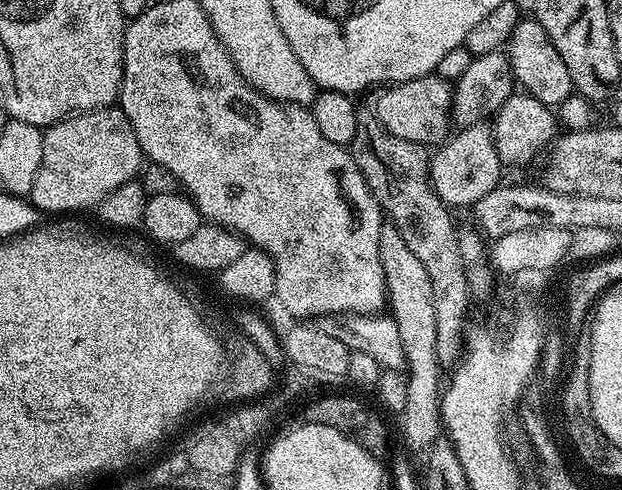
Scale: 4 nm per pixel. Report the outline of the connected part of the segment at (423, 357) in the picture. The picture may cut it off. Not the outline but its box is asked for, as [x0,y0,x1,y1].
[379,223,443,455]

